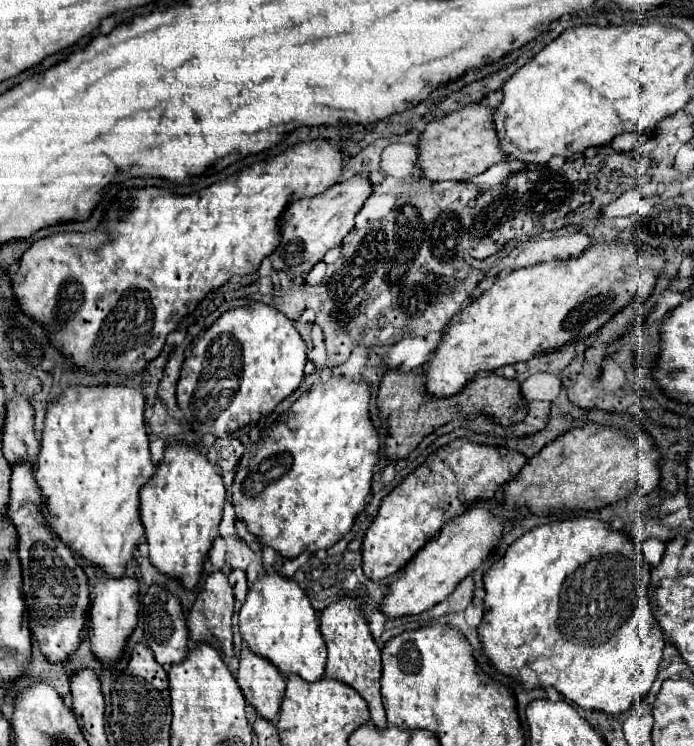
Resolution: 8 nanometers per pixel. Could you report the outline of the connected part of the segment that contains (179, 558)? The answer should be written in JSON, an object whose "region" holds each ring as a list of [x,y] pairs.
{"region":[[[172,441],[164,449],[164,457],[156,467],[156,473],[150,477],[148,485],[140,491],[140,519],[146,529],[150,545],[150,561],[162,573],[178,577],[184,587],[192,589],[202,573],[202,563],[208,557],[212,541],[218,537],[218,525],[222,519],[222,507],[226,501],[226,489],[222,477],[216,471],[216,465],[196,449],[196,443]]]}

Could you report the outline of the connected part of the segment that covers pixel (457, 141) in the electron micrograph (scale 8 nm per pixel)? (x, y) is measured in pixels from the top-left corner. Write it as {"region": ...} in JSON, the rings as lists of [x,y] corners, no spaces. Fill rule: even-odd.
{"region":[[[470,103],[460,111],[454,111],[442,119],[434,119],[426,125],[420,135],[420,159],[418,169],[424,177],[432,181],[446,179],[472,179],[484,173],[488,167],[506,161],[504,149],[500,149],[500,139],[496,137],[496,127],[492,123],[494,109],[484,103]]]}

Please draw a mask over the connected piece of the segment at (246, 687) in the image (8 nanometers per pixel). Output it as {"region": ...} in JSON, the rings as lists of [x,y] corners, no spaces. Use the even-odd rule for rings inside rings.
{"region":[[[244,647],[236,681],[246,701],[258,711],[258,715],[274,721],[286,689],[284,677],[280,675],[278,667],[268,659],[252,653],[252,649]]]}

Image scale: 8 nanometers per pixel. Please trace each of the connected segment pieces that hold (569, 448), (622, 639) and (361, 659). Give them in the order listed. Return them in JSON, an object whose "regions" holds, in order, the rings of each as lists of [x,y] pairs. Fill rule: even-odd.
{"regions":[[[[588,423],[584,427],[570,429],[566,435],[548,443],[538,455],[534,455],[522,467],[522,471],[512,481],[504,485],[504,491],[502,491],[504,509],[508,511],[518,509],[518,503],[520,503],[520,509],[526,509],[526,513],[548,515],[554,511],[562,511],[564,507],[598,509],[598,507],[604,507],[604,505],[610,505],[628,497],[638,487],[652,493],[660,485],[660,459],[662,459],[662,453],[650,435],[642,437],[642,435],[632,435],[628,431],[622,431],[622,429]]],[[[570,517],[570,519],[558,519],[546,525],[538,525],[524,533],[520,539],[516,539],[506,555],[496,561],[486,573],[484,573],[484,619],[478,625],[478,633],[482,637],[484,653],[492,661],[492,665],[506,675],[512,675],[520,679],[524,687],[556,687],[564,697],[580,705],[582,709],[598,709],[604,713],[624,713],[634,701],[644,697],[658,673],[658,665],[662,661],[662,651],[664,651],[664,633],[660,633],[660,627],[656,625],[656,619],[652,619],[652,605],[648,601],[648,585],[650,585],[650,565],[644,561],[644,553],[640,545],[632,539],[626,537],[620,531],[614,531],[608,521],[596,519],[596,517]]],[[[342,595],[338,601],[330,603],[320,613],[320,631],[326,637],[328,647],[328,663],[326,663],[326,677],[338,679],[342,683],[352,685],[368,703],[370,719],[378,729],[388,725],[384,705],[380,699],[380,675],[382,675],[382,661],[380,661],[380,647],[376,645],[368,621],[354,597]]]]}

